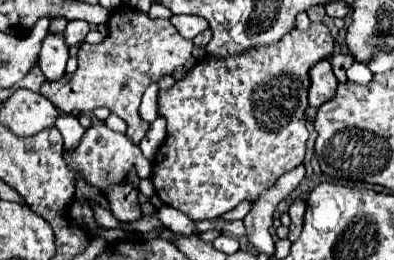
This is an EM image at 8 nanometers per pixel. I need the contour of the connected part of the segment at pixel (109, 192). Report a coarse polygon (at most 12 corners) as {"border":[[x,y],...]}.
{"border":[[127,182],[107,188],[117,220],[135,222],[143,216],[137,190]]}

